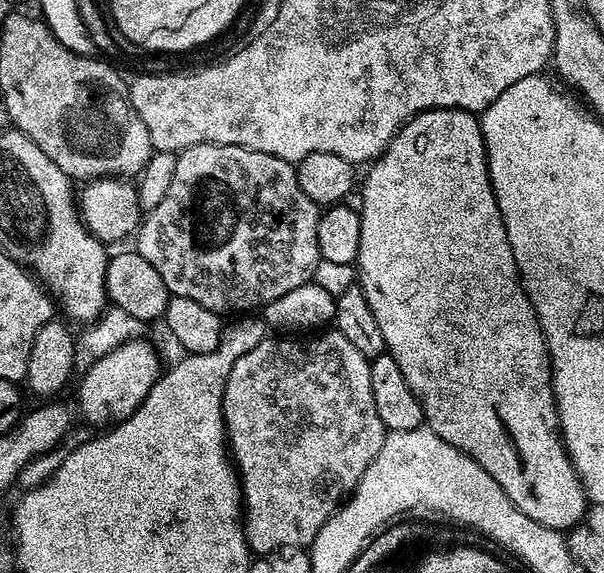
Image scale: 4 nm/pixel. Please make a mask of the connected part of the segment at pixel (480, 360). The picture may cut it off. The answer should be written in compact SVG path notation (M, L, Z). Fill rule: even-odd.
M431 108L419 112L401 126L396 137L388 143L388 149L371 161L368 170L364 189L360 192L364 201L358 204L360 237L354 267L358 273L358 285L378 322L378 330L382 330L387 355L398 362L402 378L406 378L410 390L414 390L414 398L418 398L424 411L424 424L434 430L442 442L450 442L450 446L474 458L474 462L478 462L478 466L482 466L482 470L486 470L486 474L490 474L490 478L494 478L494 482L506 490L506 498L510 498L510 502L514 502L514 506L518 506L526 518L544 528L570 530L586 511L584 487L580 484L568 451L564 448L564 439L560 436L560 419L552 393L552 363L548 357L544 331L520 280L520 271L514 262L514 250L510 250L510 238L506 238L504 219L498 210L498 202L488 177L488 155L477 113L461 108Z

